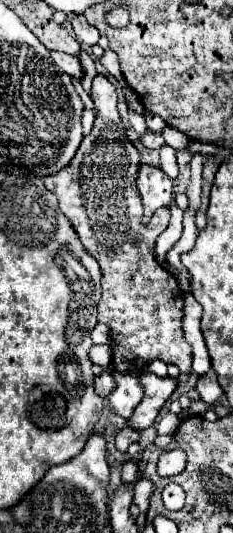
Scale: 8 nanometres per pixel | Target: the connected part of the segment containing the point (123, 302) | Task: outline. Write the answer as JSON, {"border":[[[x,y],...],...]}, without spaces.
{"border":[[[96,74],[90,96],[98,108],[92,132],[84,136],[78,154],[66,168],[42,178],[44,186],[58,198],[60,210],[102,268],[98,322],[110,326],[112,368],[116,372],[142,372],[150,362],[162,360],[176,364],[182,372],[192,372],[192,346],[182,334],[184,294],[176,278],[154,258],[154,244],[170,222],[170,210],[164,208],[164,220],[154,220],[154,226],[140,224],[142,202],[136,188],[140,154],[126,138],[120,122],[116,88],[106,76]]]}

